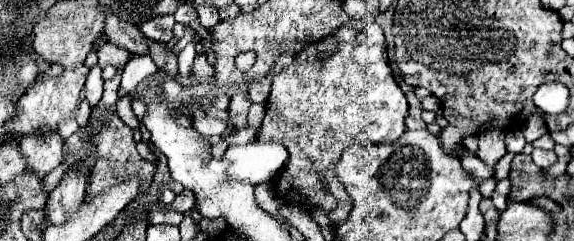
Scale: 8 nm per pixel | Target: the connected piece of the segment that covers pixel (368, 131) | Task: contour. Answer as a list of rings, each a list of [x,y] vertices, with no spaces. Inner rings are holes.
[[[379,24],[365,26],[355,40],[337,44],[337,50],[321,60],[321,62],[301,62],[295,60],[283,72],[279,72],[273,78],[269,100],[265,102],[267,114],[263,118],[263,124],[257,132],[259,140],[273,140],[279,144],[285,144],[289,152],[289,160],[285,170],[275,180],[275,192],[283,202],[297,204],[301,208],[319,208],[325,214],[337,206],[337,200],[333,194],[329,194],[329,188],[325,184],[325,172],[331,162],[337,162],[343,154],[343,150],[351,144],[365,142],[365,144],[391,144],[395,142],[403,130],[405,130],[405,116],[407,116],[407,100],[401,88],[397,86],[393,78],[393,70],[389,66],[387,58],[387,44],[383,36],[383,28]]]

